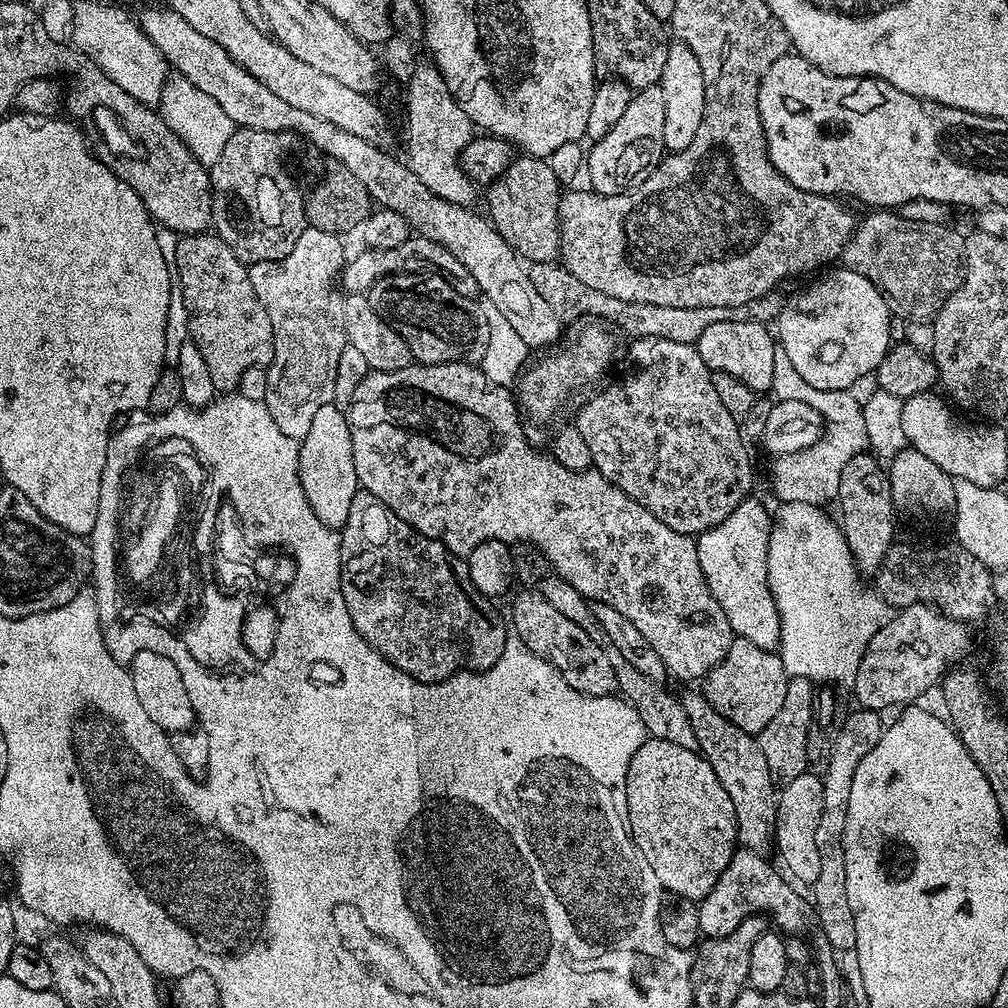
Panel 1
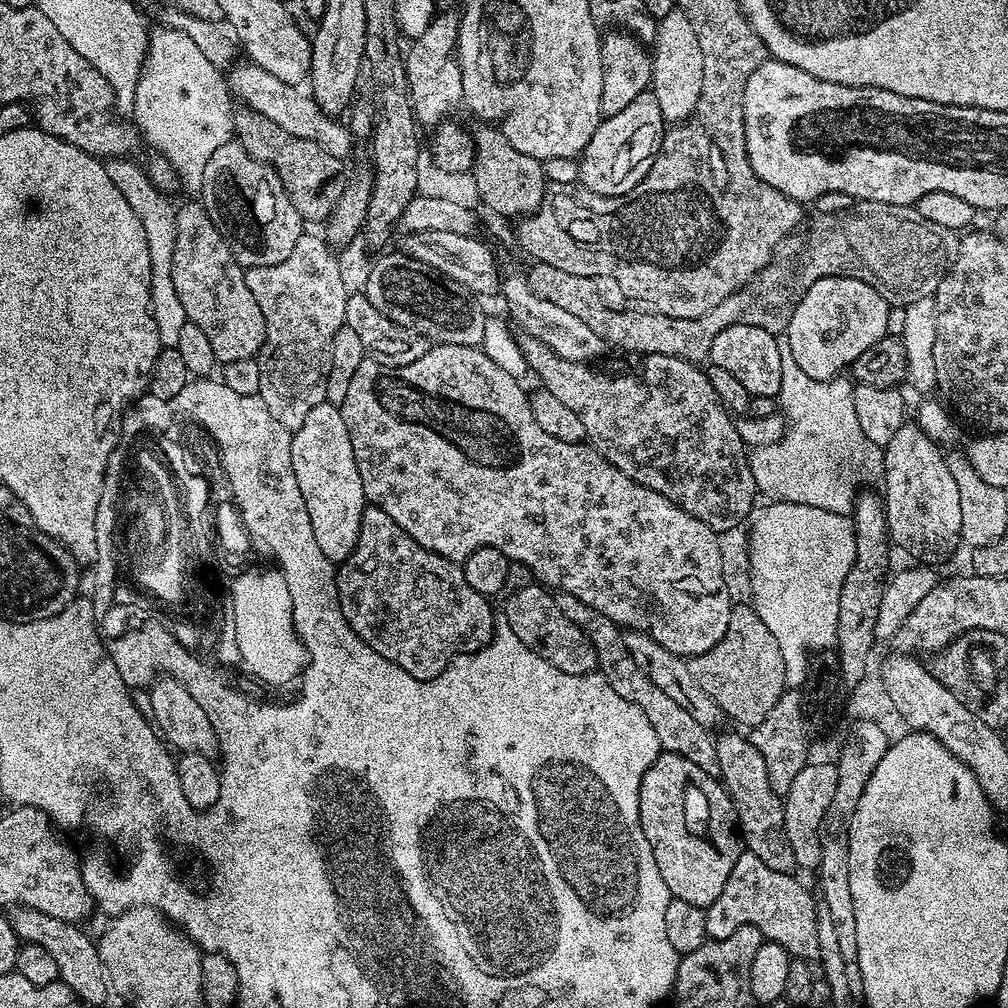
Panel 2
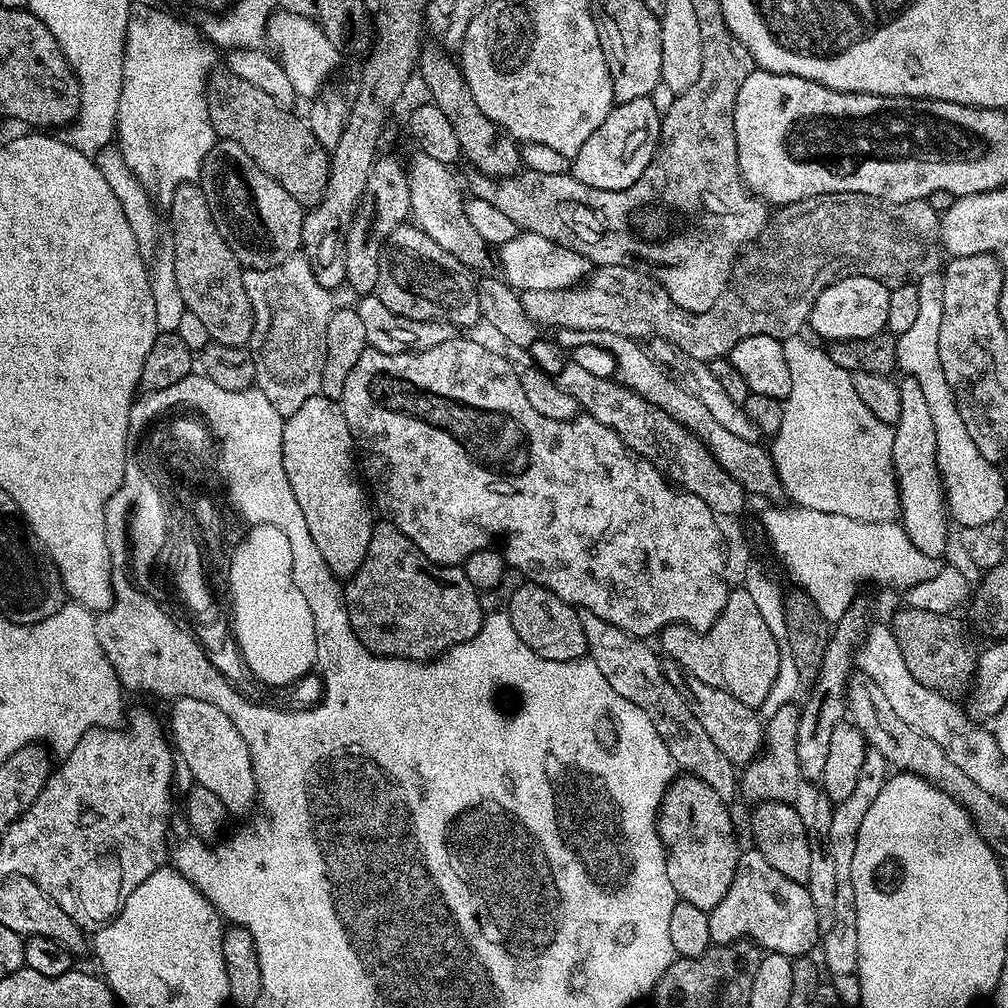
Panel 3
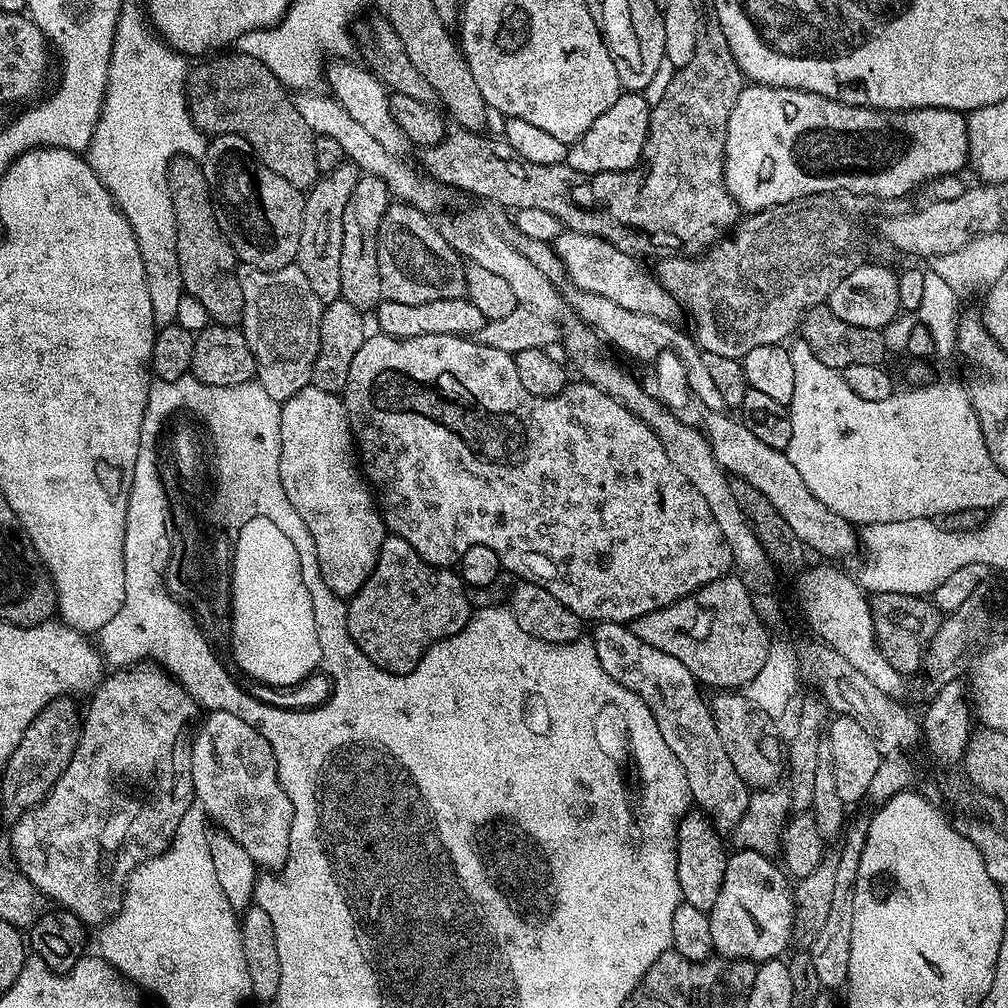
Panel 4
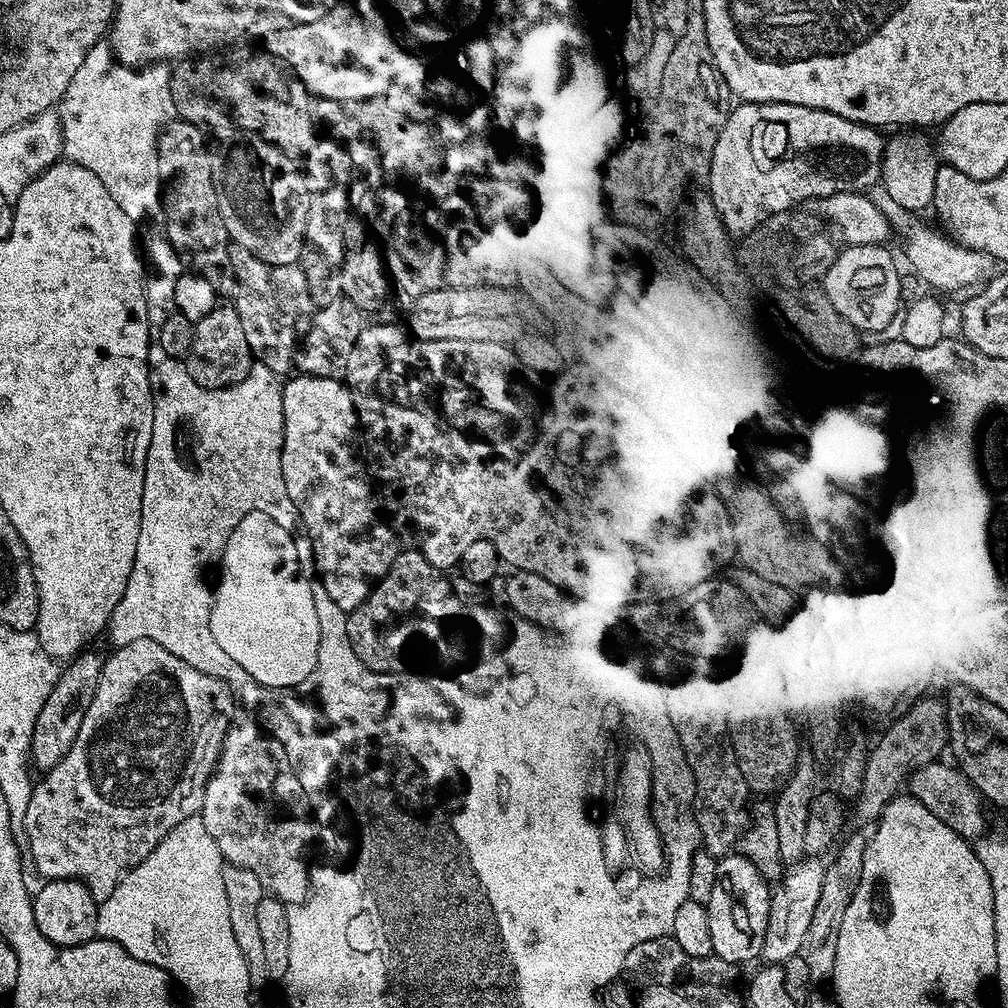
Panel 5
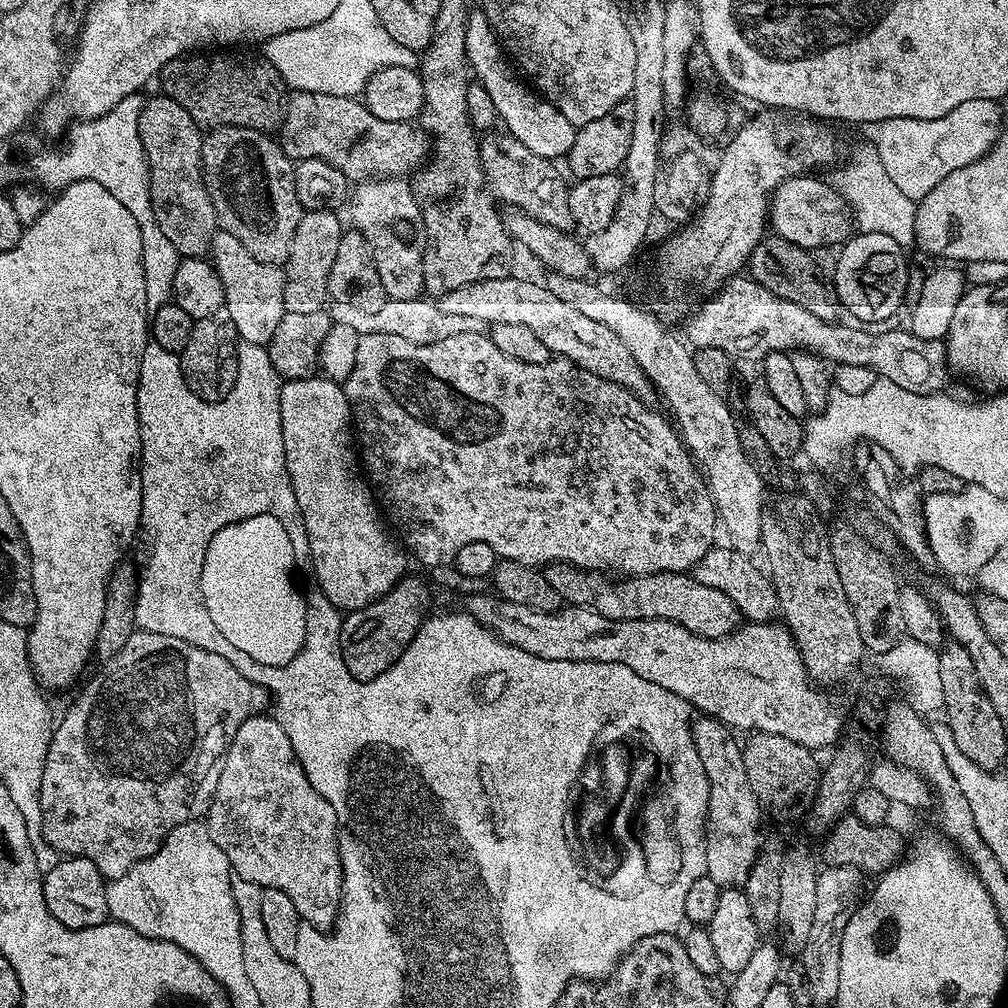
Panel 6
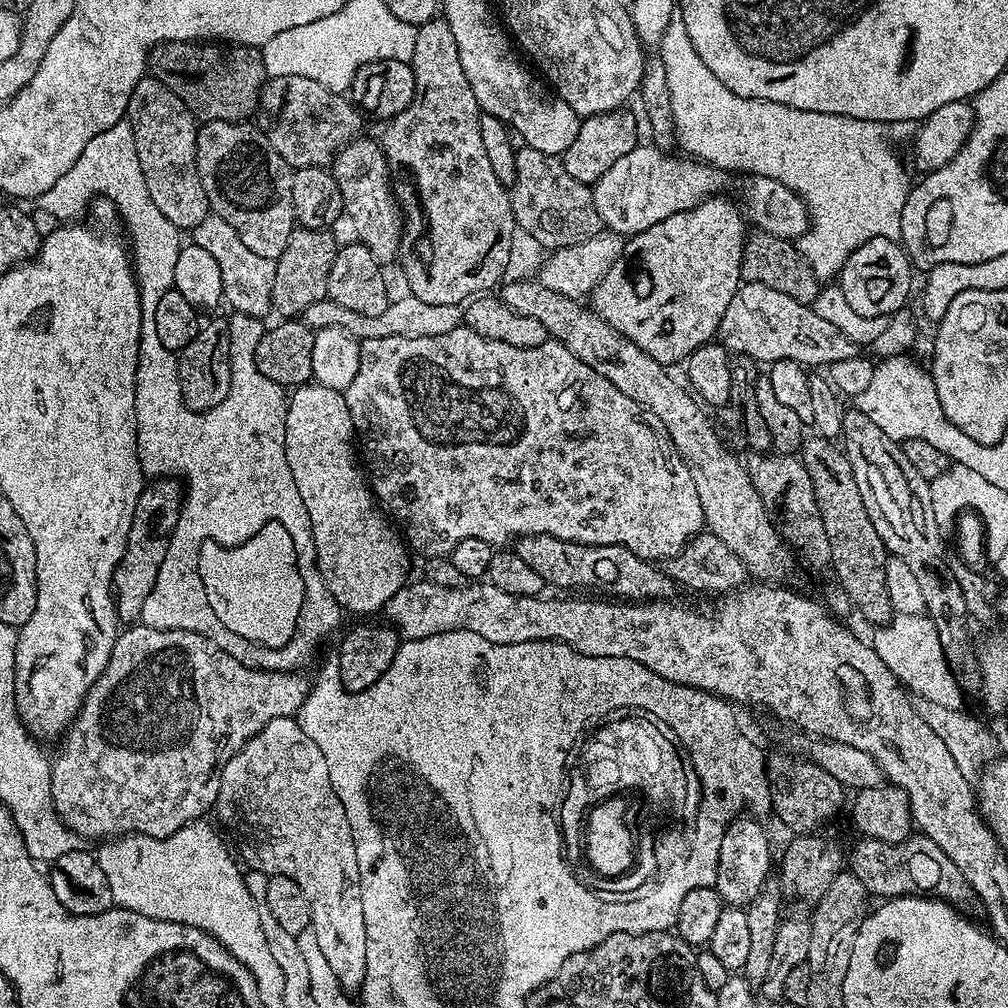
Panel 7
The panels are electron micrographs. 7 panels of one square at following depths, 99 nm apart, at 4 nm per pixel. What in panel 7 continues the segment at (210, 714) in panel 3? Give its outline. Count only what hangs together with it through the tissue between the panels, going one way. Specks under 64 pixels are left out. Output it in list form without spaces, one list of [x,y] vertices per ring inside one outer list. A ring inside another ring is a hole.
[[[290,716],[274,718],[274,722],[262,726],[258,734],[250,737],[232,755],[220,775],[214,816],[220,819],[219,827],[224,827],[236,839],[235,851],[241,861],[244,859],[249,864],[249,869],[265,872],[268,877],[285,876],[298,882],[310,906],[310,936],[316,939],[315,950],[322,952],[326,966],[330,966],[340,979],[341,988],[359,989],[366,974],[366,920],[362,918],[362,890],[354,834],[350,822],[346,822],[346,810],[342,810],[338,794],[334,794],[326,758],[322,758],[322,750],[302,734],[299,719]]]

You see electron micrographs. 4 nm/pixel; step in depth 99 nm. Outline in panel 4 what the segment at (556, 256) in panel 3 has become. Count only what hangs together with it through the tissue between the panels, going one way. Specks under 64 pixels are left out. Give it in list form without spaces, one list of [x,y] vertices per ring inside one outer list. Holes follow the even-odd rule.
[[[561,231],[554,241],[554,251],[560,257],[564,275],[572,279],[579,291],[605,296],[628,311],[652,315],[656,319],[675,321],[681,305],[671,296],[630,252],[618,250],[600,236],[586,236],[583,232]]]

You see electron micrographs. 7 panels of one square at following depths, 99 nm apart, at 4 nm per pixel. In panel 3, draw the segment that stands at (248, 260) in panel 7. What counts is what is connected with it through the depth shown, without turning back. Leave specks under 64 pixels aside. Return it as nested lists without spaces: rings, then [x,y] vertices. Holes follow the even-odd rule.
[[[302,254],[286,258],[286,262],[273,268],[247,269],[244,285],[246,298],[250,298],[250,306],[254,310],[250,351],[256,367],[255,387],[270,398],[270,406],[274,406],[280,416],[287,418],[310,398],[321,395],[322,370],[326,366],[326,326],[330,326],[334,311],[333,293],[323,288],[318,278],[314,278],[314,270]]]

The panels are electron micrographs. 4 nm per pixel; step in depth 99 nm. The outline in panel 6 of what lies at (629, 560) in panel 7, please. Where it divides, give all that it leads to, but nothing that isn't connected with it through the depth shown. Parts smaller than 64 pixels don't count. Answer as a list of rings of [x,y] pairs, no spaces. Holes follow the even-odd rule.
[[[549,564],[543,569],[546,582],[558,590],[565,605],[588,608],[615,620],[669,620],[694,635],[717,640],[736,631],[742,617],[734,602],[710,586],[702,586],[688,572],[659,572],[645,576],[624,576],[611,584],[600,570],[575,568],[573,564]]]

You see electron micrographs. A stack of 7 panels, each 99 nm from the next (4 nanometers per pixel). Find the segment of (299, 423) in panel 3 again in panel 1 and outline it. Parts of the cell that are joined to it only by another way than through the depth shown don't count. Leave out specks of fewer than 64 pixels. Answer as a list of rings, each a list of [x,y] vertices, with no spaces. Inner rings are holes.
[[[335,403],[322,406],[310,421],[310,431],[300,445],[300,481],[310,502],[310,510],[318,514],[320,521],[333,530],[343,528],[346,516],[350,514],[350,502],[358,491],[354,474],[354,450],[348,417]]]

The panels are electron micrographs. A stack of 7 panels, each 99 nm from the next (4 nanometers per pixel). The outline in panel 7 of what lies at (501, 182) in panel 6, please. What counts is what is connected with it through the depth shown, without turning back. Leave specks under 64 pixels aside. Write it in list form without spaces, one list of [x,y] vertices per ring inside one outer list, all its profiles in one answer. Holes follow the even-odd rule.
[[[527,146],[517,147],[515,156],[516,176],[510,185],[510,195],[516,226],[522,227],[527,233],[532,234],[545,250],[565,248],[571,244],[582,242],[601,227],[596,207],[592,204],[591,187],[578,182],[578,178],[570,178],[570,174],[566,174],[560,156],[551,156],[542,150],[534,150]]]

